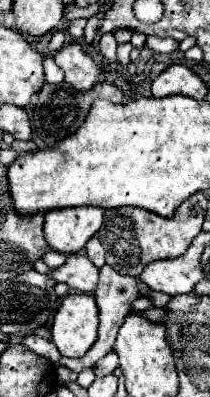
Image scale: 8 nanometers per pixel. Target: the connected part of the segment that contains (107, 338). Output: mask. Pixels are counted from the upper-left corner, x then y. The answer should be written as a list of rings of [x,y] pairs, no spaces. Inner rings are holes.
[[[104,265],[100,269],[100,283],[94,291],[94,297],[96,297],[96,303],[98,303],[98,311],[100,311],[100,331],[98,331],[98,339],[94,343],[94,347],[80,359],[70,359],[70,357],[62,357],[56,365],[64,365],[76,373],[80,373],[82,369],[86,367],[94,367],[102,355],[110,353],[112,351],[112,345],[116,341],[116,333],[118,333],[118,327],[122,325],[122,319],[126,315],[126,311],[132,309],[132,303],[140,297],[140,287],[138,287],[138,279],[136,277],[126,277],[126,275],[120,275],[116,273],[110,265]]]

